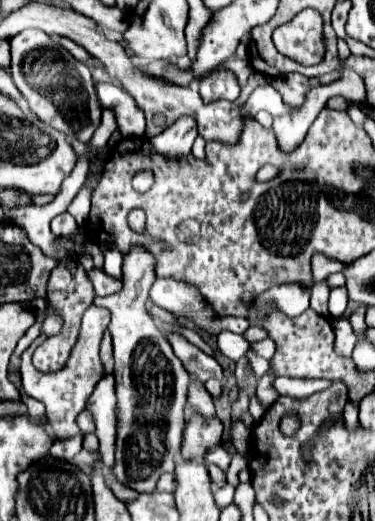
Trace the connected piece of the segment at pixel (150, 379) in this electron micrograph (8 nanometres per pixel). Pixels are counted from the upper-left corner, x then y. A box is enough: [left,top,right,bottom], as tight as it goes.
[94,249,188,493]

